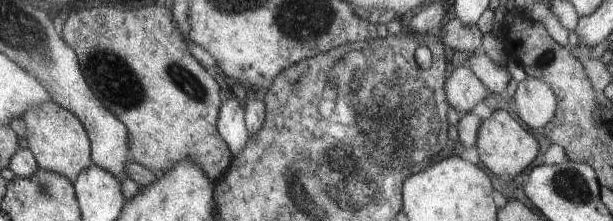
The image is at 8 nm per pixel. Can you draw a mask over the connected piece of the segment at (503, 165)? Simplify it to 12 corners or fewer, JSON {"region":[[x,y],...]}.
{"region":[[505,110],[481,120],[473,145],[497,177],[513,177],[539,153]]}

